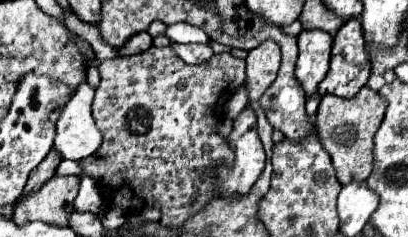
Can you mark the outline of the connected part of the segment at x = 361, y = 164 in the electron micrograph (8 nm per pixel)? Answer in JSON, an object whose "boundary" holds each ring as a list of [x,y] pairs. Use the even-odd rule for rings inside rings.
{"boundary":[[[363,87],[355,97],[341,99],[337,95],[323,95],[315,115],[315,129],[323,149],[331,155],[337,179],[341,185],[365,181],[373,169],[373,137],[383,121],[387,101],[373,89]]]}

